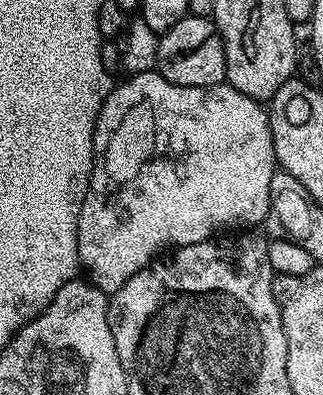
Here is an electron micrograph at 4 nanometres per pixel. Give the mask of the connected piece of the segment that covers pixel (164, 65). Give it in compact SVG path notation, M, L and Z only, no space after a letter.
M184 16L157 42L156 68L160 75L178 86L209 88L225 83L224 44L215 23L206 16Z

